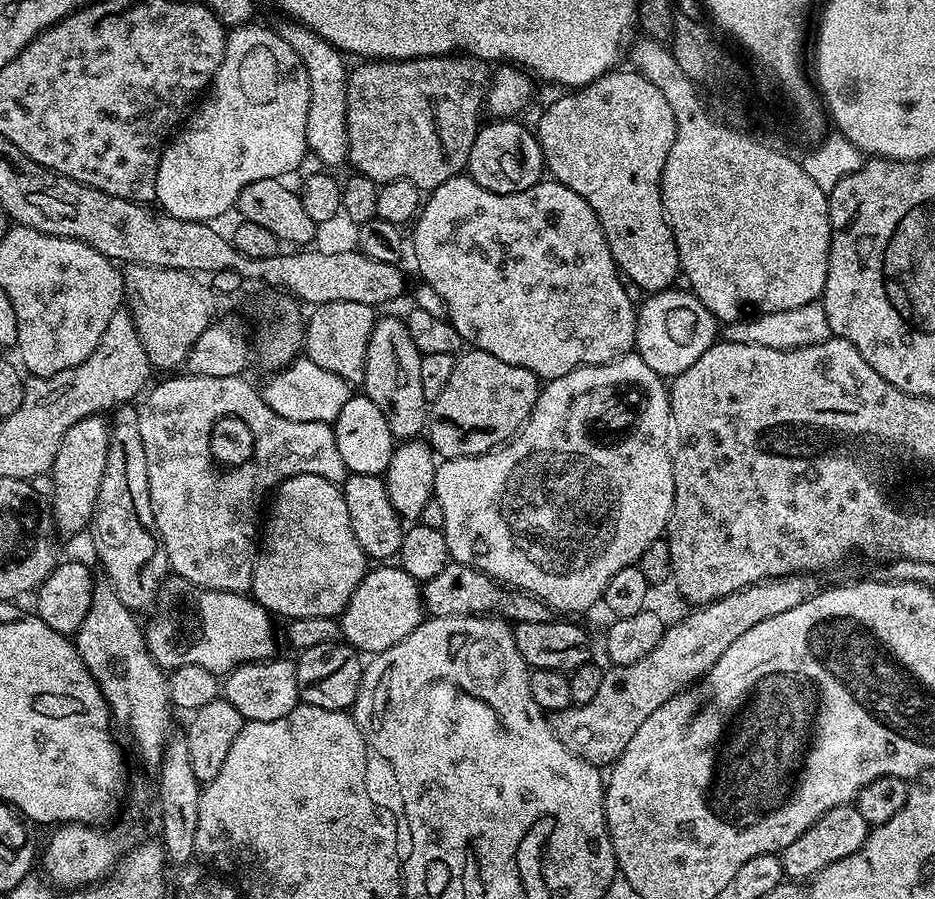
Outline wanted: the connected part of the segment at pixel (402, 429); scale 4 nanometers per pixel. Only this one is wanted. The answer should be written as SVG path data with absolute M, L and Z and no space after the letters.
M381 315L370 334L370 346L366 350L366 370L362 381L363 395L370 397L374 406L382 410L382 418L390 426L393 441L403 442L417 439L425 431L428 422L430 401L422 394L422 356L418 346L414 346L414 338L410 338L410 330L403 319L396 316Z

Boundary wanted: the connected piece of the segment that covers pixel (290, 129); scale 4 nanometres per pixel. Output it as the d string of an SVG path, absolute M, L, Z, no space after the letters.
M256 22L233 27L228 32L216 79L199 104L200 109L193 111L164 145L158 162L155 203L179 220L216 222L219 216L235 209L236 200L250 182L258 182L258 178L284 178L287 172L297 171L308 151L306 110L310 106L310 86L306 66L302 66L302 58L294 54L279 31L259 28Z

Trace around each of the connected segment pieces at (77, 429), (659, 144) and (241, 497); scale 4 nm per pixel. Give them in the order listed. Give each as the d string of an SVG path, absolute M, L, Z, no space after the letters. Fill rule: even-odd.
M103 415L82 418L66 430L66 438L58 446L58 454L52 463L52 500L50 511L59 531L68 536L89 527L96 509L98 490L102 486L102 474L106 474L106 454L110 446L110 424Z
M635 70L620 71L607 72L605 76L599 76L597 80L590 82L584 88L568 90L560 94L564 96L558 97L541 114L540 121L534 124L534 131L536 140L540 143L540 149L544 155L544 167L550 173L551 179L557 180L559 184L565 184L570 190L574 190L574 194L578 194L578 198L582 198L586 202L586 206L590 206L590 210L594 210L594 214L602 226L602 234L606 234L606 242L610 246L610 254L614 258L616 267L629 281L632 279L641 288L642 293L651 294L671 289L677 283L675 282L676 276L678 280L682 272L680 255L672 237L672 228L668 224L667 216L664 215L664 203L660 193L662 170L666 166L666 154L670 154L670 146L674 146L674 138L676 137L676 119L674 118L674 110L670 110L670 102L666 102L662 90L658 90L658 86L654 86L654 82L650 82L641 72Z
M181 374L173 380L162 381L156 389L153 387L143 397L144 405L139 405L138 411L142 446L146 446L146 474L150 486L152 523L155 534L160 537L164 553L168 555L169 569L199 588L248 594L252 590L252 575L258 551L258 529L262 524L260 507L264 504L264 495L268 491L269 495L281 481L294 475L327 476L340 486L350 473L346 462L342 462L342 454L336 441L336 429L332 424L290 422L290 418L274 414L274 410L266 406L261 389L257 385L255 388L250 381L244 379L248 378L243 375L210 378ZM223 416L236 416L246 422L247 426L250 426L254 446L250 460L227 470L218 467L209 444L212 428Z

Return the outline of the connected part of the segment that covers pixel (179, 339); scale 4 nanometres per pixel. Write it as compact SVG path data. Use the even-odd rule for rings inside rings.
M133 264L124 272L124 298L127 311L131 312L136 323L138 338L142 338L142 346L150 358L153 369L176 368L187 361L190 350L198 338L214 322L212 316L216 312L216 300L213 289L204 284L199 275L173 268L151 268L145 264Z

